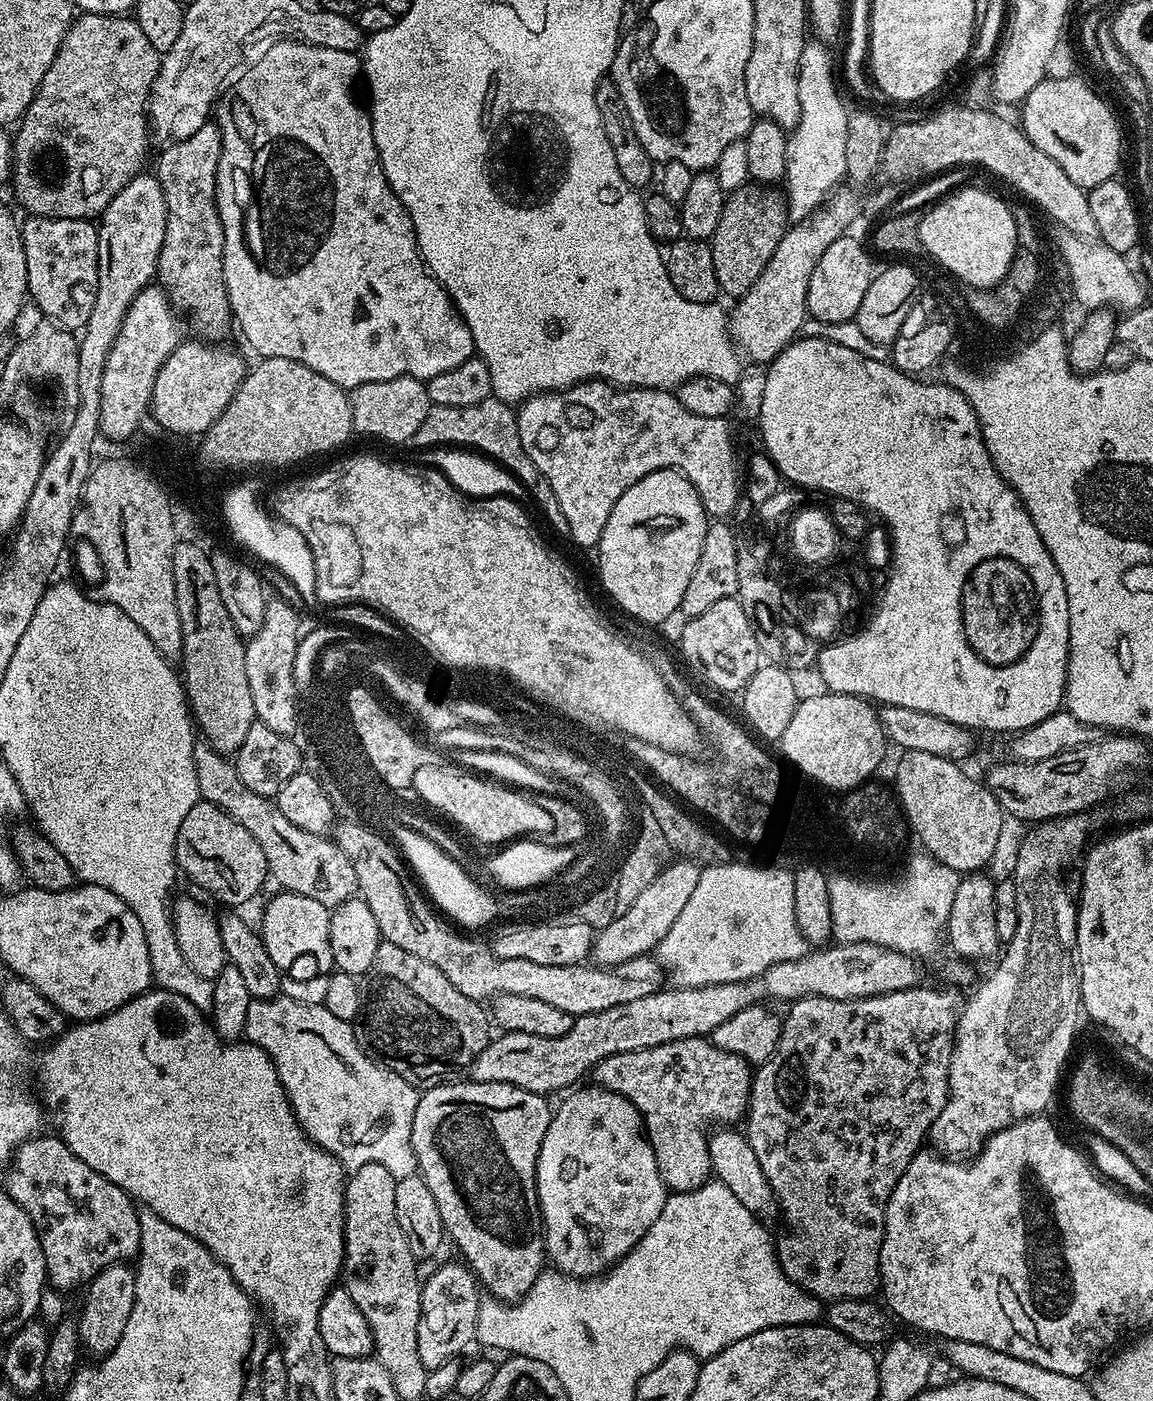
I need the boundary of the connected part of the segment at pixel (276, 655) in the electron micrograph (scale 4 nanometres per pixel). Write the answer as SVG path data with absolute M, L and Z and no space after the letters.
M272 598L266 606L262 626L254 635L247 637L244 646L246 679L250 681L250 698L254 698L256 719L283 736L292 736L297 729L294 660L301 639L299 614L286 601Z

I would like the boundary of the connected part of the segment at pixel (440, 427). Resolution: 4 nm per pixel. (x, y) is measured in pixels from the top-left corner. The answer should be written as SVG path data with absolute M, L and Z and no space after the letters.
M495 398L483 400L474 406L442 406L429 407L426 422L414 434L411 443L417 449L455 446L460 449L471 449L483 453L489 459L496 461L501 467L508 469L524 484L525 489L540 503L546 519L552 523L552 528L560 534L567 533L566 518L562 514L562 506L558 506L558 498L554 498L554 490L550 490L550 482L542 478L538 466L530 462L526 450L522 450L522 438L518 438L518 422L513 405Z

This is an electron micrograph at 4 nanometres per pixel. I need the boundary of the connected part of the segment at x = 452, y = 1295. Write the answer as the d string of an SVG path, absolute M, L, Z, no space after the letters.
M444 1264L429 1280L423 1281L420 1290L420 1317L418 1318L418 1358L422 1358L422 1366L434 1369L442 1366L442 1362L457 1359L460 1351L476 1340L478 1326L478 1310L482 1299L482 1290L471 1268L460 1264Z

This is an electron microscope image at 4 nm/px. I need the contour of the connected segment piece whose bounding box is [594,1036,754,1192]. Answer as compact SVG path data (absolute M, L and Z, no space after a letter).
M695 1036L694 1038L682 1038L678 1042L666 1042L662 1046L650 1046L646 1050L630 1050L626 1054L614 1054L610 1058L606 1058L602 1062L598 1062L594 1069L595 1083L599 1087L617 1092L622 1098L626 1098L640 1112L640 1119L644 1122L644 1130L647 1135L650 1146L654 1150L654 1158L658 1162L658 1170L664 1179L665 1188L672 1192L693 1192L695 1188L700 1188L707 1184L712 1176L712 1163L710 1162L710 1154L708 1153L708 1136L704 1128L711 1129L713 1126L736 1126L747 1117L748 1099L752 1093L752 1077L754 1075L753 1065L744 1060L738 1054L730 1054L726 1050L722 1050L711 1039L703 1036Z

